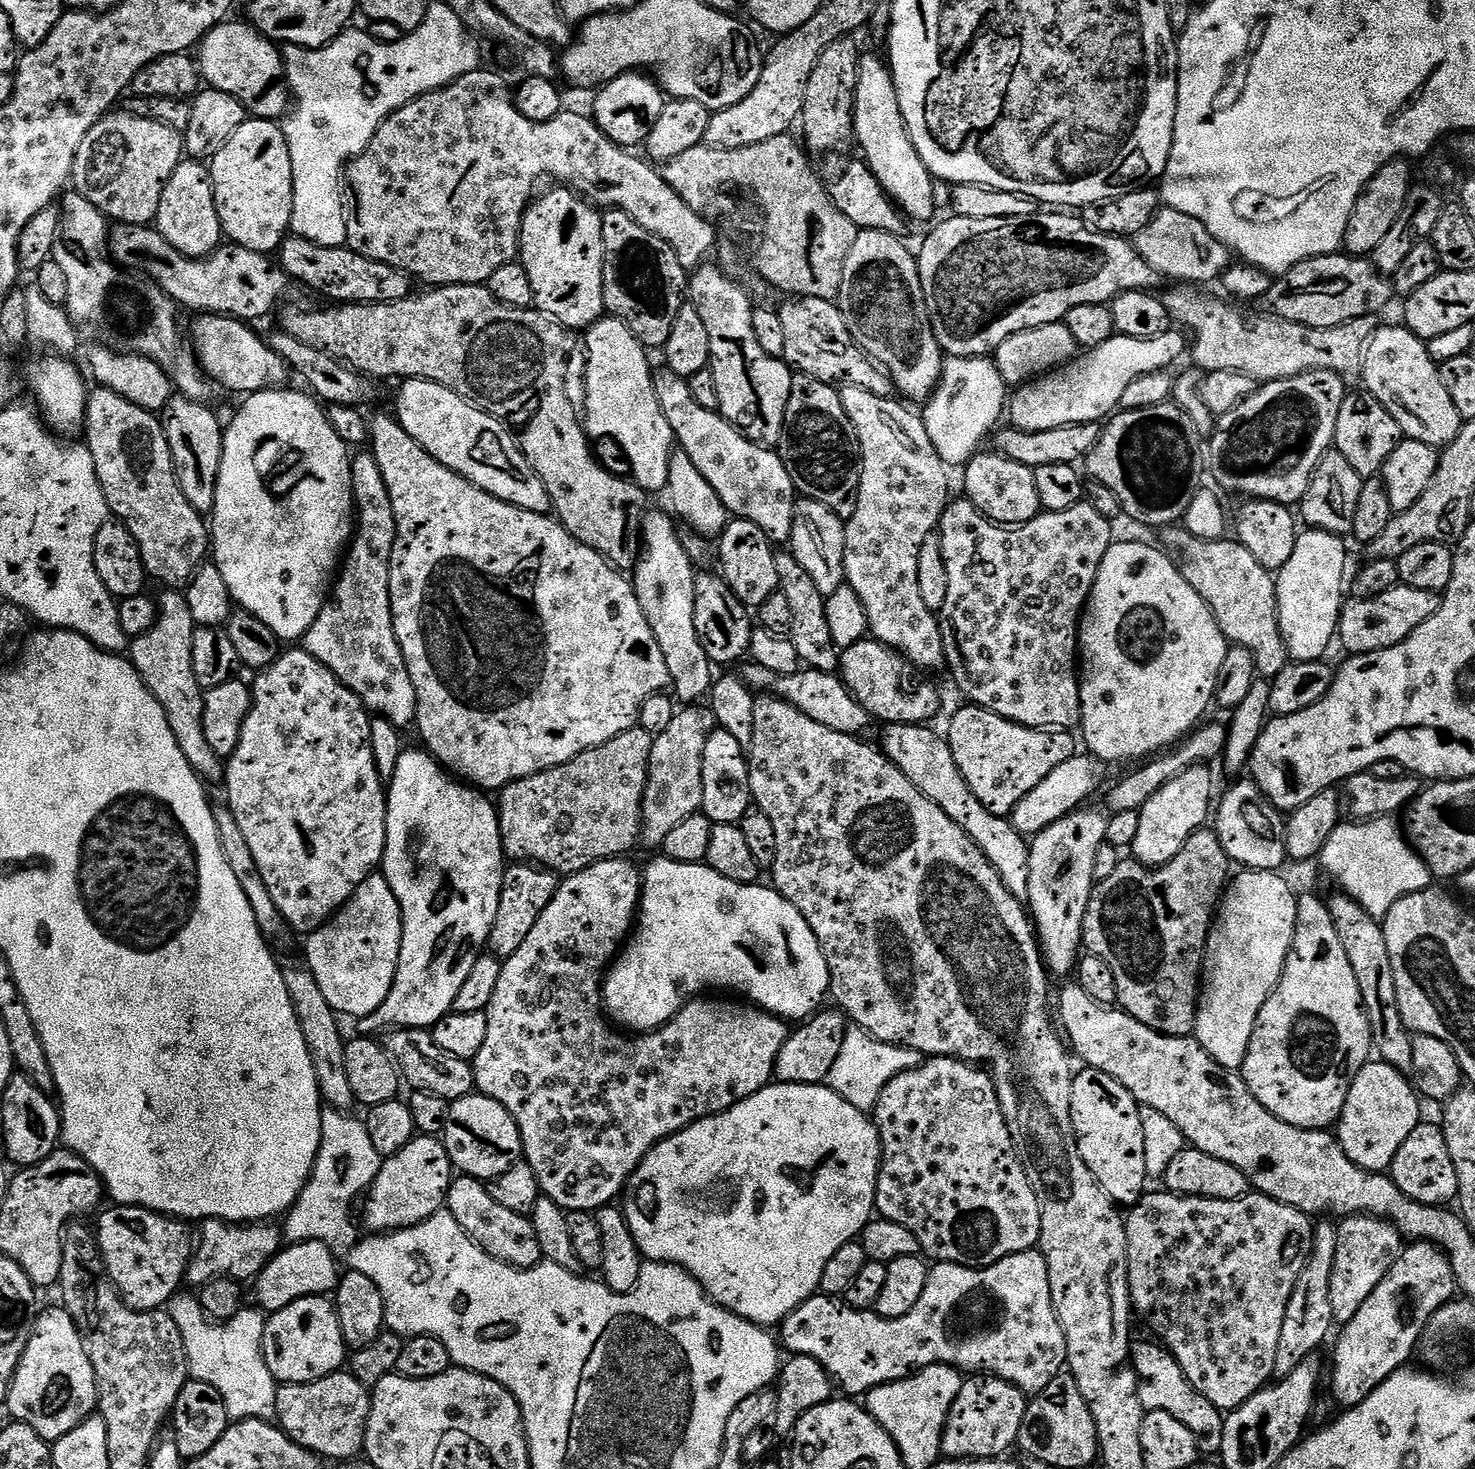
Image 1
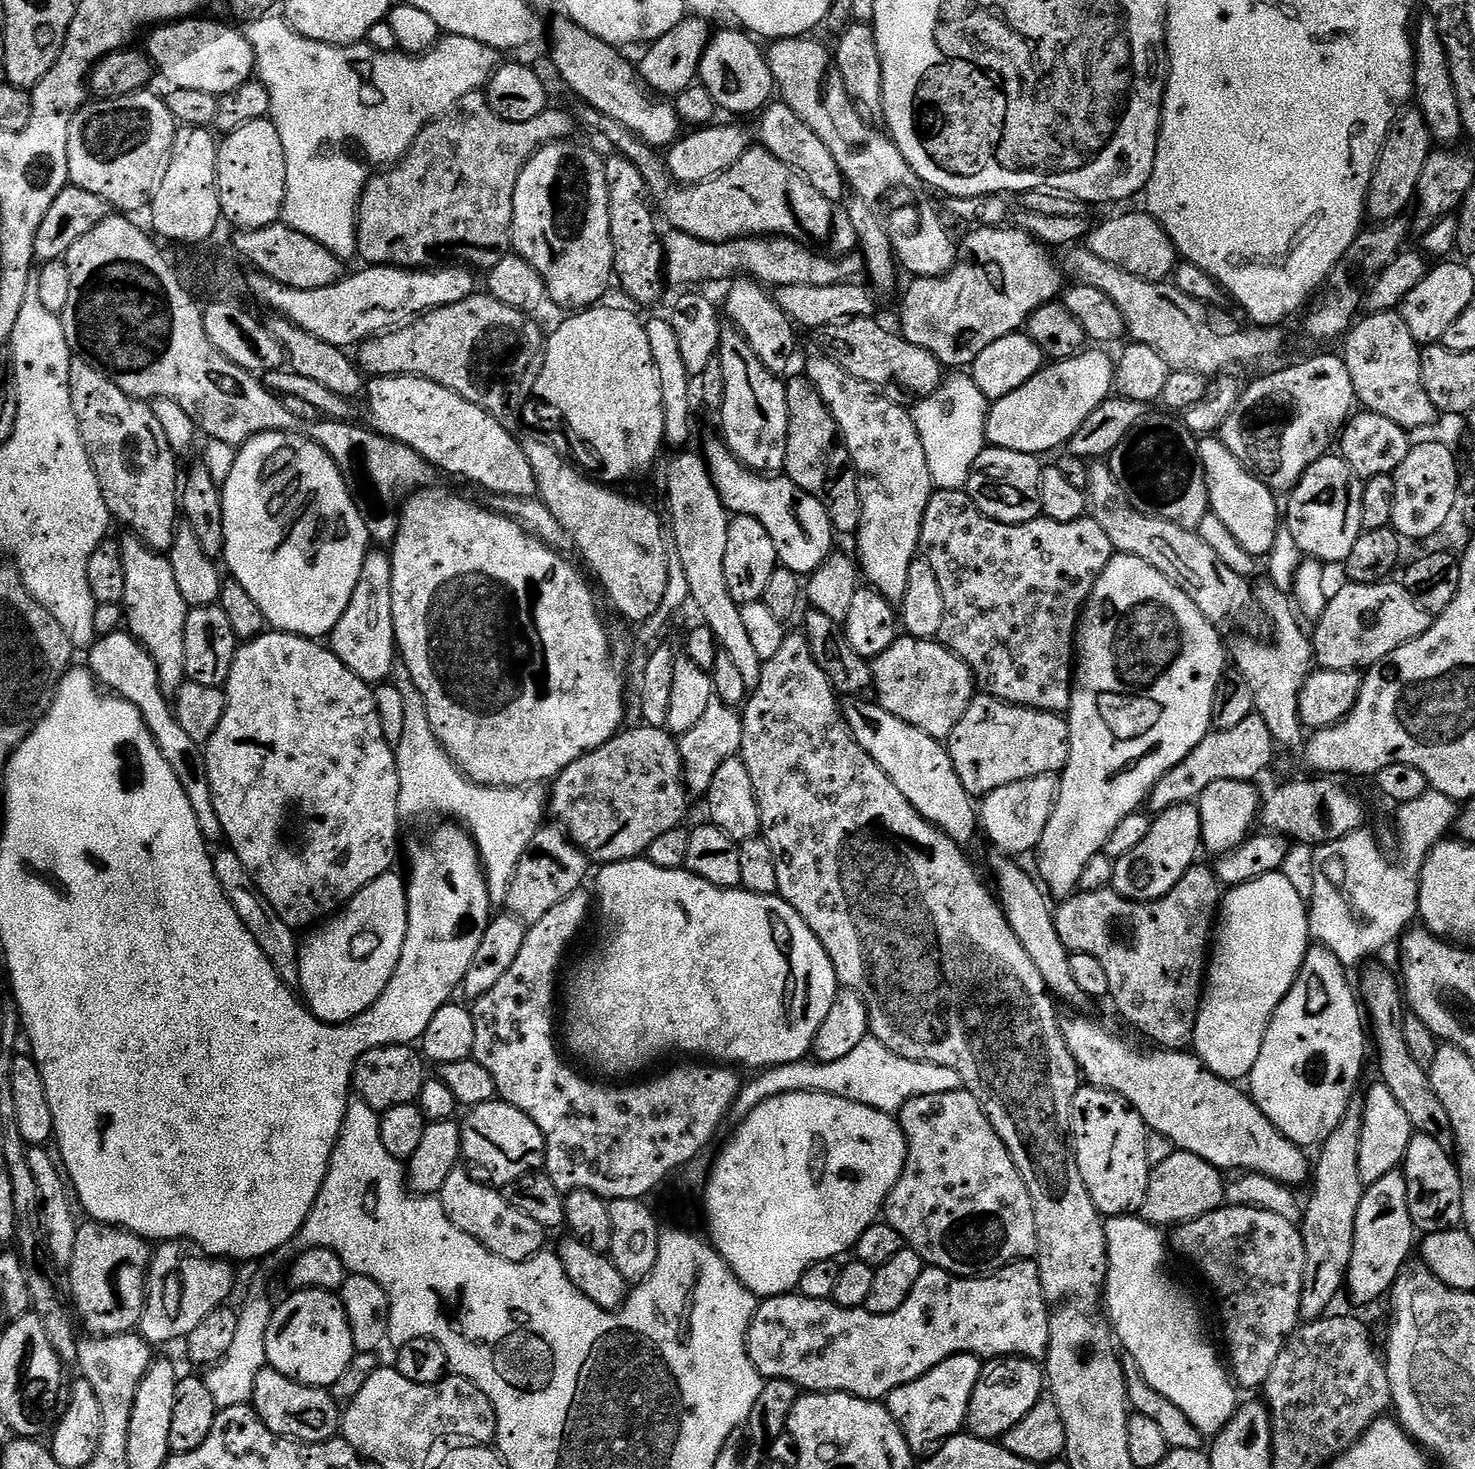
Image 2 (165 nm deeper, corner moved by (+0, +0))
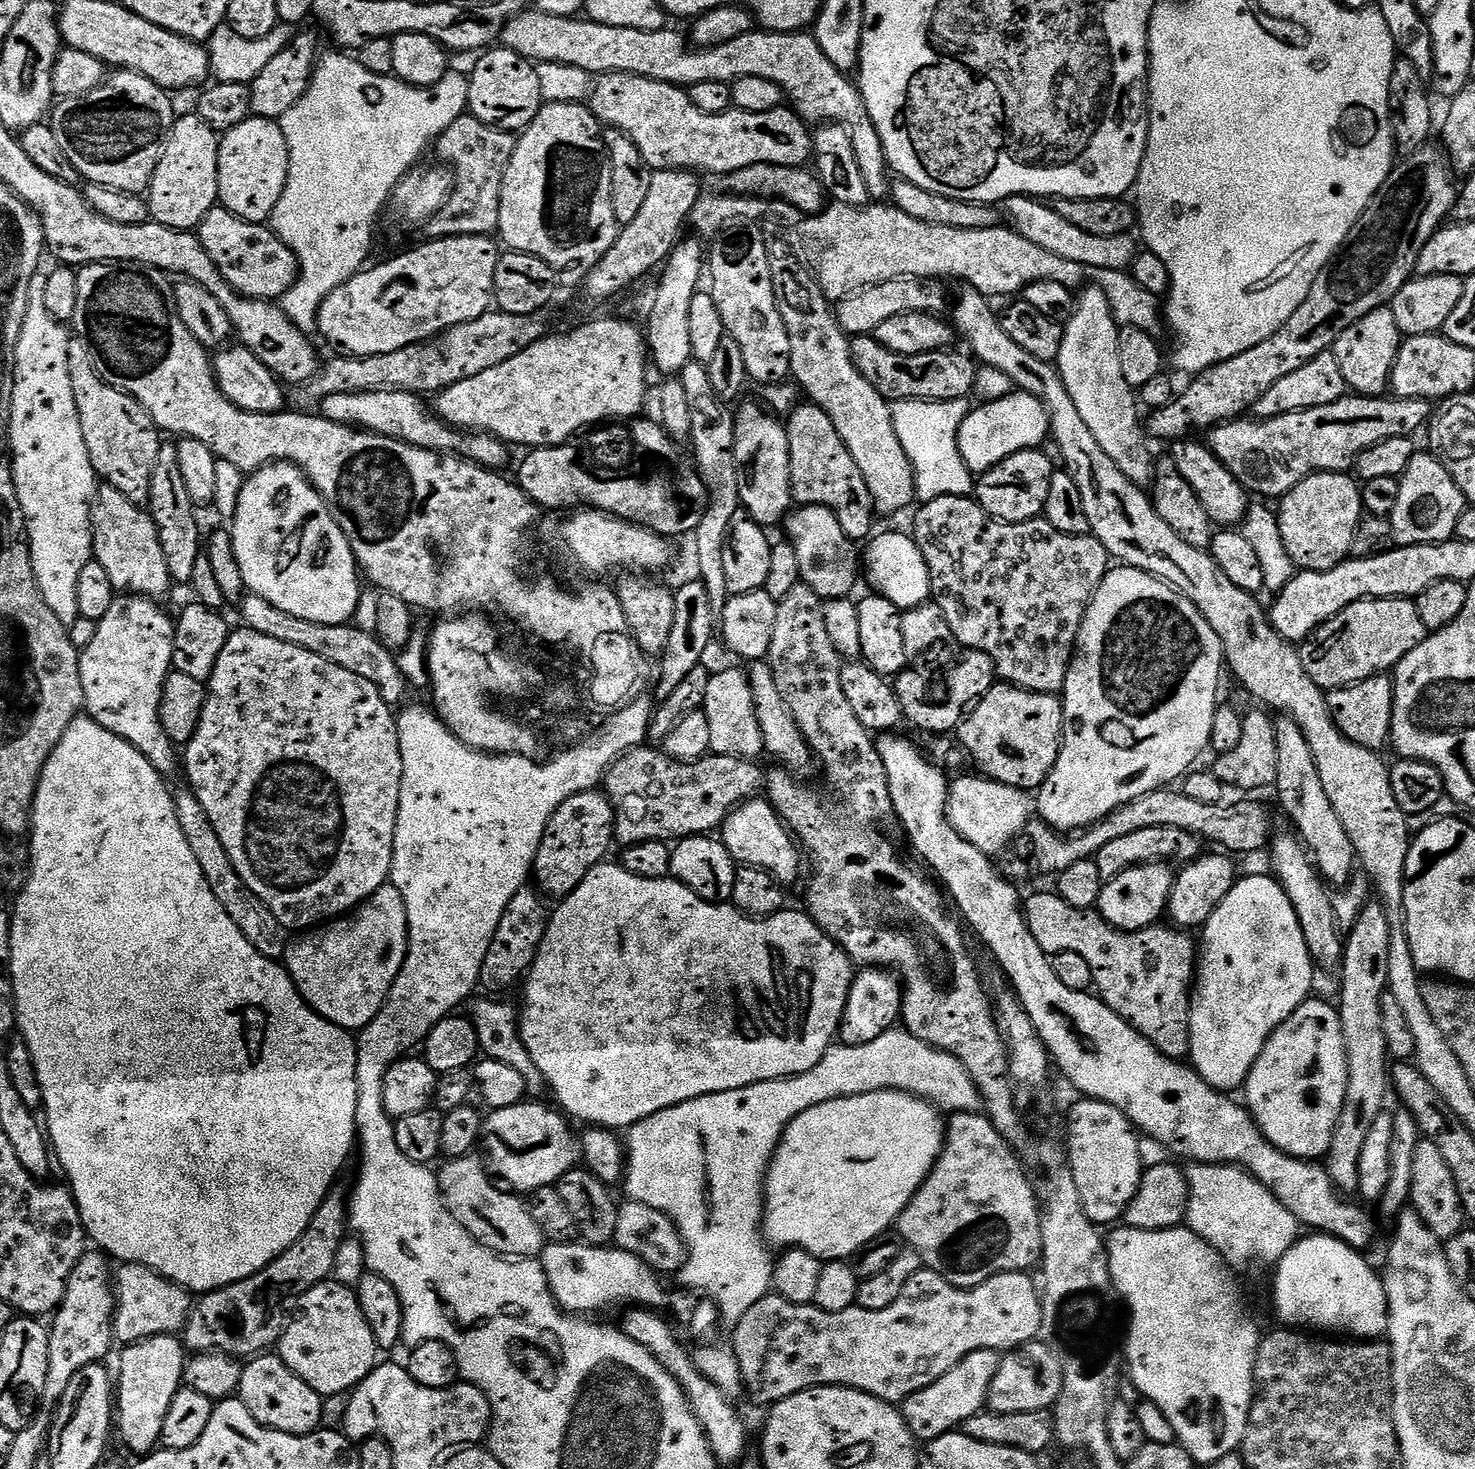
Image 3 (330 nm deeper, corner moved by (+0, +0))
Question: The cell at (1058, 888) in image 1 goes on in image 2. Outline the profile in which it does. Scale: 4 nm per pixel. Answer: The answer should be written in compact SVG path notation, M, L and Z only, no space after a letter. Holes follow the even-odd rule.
M1113 555L1097 578L1074 637L1072 705L1066 713L1068 763L1059 777L1056 805L1038 849L1039 879L1053 897L1067 898L1079 889L1086 862L1104 851L1114 826L1137 811L1162 774L1174 770L1208 736L1214 690L1226 671L1226 644L1216 632L1217 625L1204 617L1188 595L1142 558Z

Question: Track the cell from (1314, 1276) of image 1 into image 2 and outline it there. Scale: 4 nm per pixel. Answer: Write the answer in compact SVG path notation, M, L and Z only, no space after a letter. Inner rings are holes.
M1352 1097L1350 1106L1334 1129L1334 1134L1319 1145L1320 1157L1314 1160L1312 1197L1303 1205L1302 1219L1298 1225L1302 1242L1306 1246L1306 1270L1302 1278L1301 1321L1321 1319L1342 1292L1348 1278L1350 1254L1354 1254L1354 1218L1362 1206L1365 1182L1358 1174L1358 1145L1362 1136L1364 1097ZM1316 1180L1316 1185L1315 1184ZM1328 1308L1328 1309L1327 1309Z

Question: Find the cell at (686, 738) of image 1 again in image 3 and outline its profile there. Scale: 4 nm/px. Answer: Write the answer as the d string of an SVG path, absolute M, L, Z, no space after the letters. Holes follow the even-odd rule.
M736 668L713 671L706 686L706 702L702 711L710 722L711 755L754 761L759 761L765 755L764 739L758 726L754 694L750 694L747 671L740 669L739 672Z

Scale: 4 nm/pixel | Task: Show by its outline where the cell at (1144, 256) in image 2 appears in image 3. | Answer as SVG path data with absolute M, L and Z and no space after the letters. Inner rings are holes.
M1011 196L1006 201L1011 227L1015 228L1022 238L1030 238L1042 250L1050 250L1050 254L1058 254L1058 258L1066 258L1069 262L1078 262L1087 268L1102 270L1118 270L1128 272L1132 267L1138 251L1138 244L1132 241L1131 235L1098 238L1098 234L1086 234L1082 226L1074 226L1074 222L1066 222L1062 214L1058 214L1047 203L1031 196Z

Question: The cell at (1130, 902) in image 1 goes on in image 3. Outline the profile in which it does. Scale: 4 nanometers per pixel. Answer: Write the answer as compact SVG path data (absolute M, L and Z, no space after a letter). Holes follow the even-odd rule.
M1055 891L1036 892L1023 901L1024 918L1028 923L1030 934L1034 934L1038 946L1049 956L1057 956L1063 952L1079 954L1090 965L1090 974L1095 991L1114 1014L1118 1014L1142 1038L1146 1038L1164 1056L1171 1060L1183 1061L1190 1052L1190 1010L1192 1009L1192 990L1196 975L1198 959L1198 944L1191 940L1187 931L1175 926L1163 928L1163 923L1157 922L1150 928L1137 932L1124 932L1105 922L1099 911L1090 908L1075 908L1070 906Z

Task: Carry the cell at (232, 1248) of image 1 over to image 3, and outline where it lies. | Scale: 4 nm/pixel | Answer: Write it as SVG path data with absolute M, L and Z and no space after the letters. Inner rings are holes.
M121 1263L114 1272L116 1312L112 1315L112 1335L120 1346L136 1344L151 1336L170 1336L179 1333L194 1307L188 1289L172 1283L141 1264Z

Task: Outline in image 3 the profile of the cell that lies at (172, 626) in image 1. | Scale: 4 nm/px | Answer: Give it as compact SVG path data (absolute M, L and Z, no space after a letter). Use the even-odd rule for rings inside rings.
M104 484L96 493L92 506L92 550L94 558L110 574L117 593L147 596L159 601L160 596L174 588L170 570L166 570L166 554L162 554L162 542L158 538L158 526L152 520L151 511L130 502L126 494Z

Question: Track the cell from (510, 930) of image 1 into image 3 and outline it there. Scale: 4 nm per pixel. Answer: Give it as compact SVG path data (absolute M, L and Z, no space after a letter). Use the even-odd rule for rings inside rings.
M593 790L574 794L574 798L566 798L566 802L562 802L562 806L554 810L538 846L534 880L537 880L535 883L539 891L545 897L568 896L582 882L582 878L586 878L586 874L594 870L594 866L605 863L607 856L604 855L611 850L612 844L614 845L615 834L614 810L603 791Z

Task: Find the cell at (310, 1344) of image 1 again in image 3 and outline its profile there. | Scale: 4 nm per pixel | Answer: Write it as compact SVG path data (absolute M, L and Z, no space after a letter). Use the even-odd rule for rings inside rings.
M329 1278L315 1284L305 1296L295 1301L295 1308L296 1313L290 1316L280 1334L280 1359L322 1398L351 1393L378 1363L374 1334L370 1334L355 1291L349 1285Z

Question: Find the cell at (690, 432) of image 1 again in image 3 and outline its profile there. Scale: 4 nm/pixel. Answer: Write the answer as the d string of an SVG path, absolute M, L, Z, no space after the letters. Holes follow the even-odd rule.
M817 504L796 506L789 511L783 521L782 528L788 531L787 543L792 544L794 554L798 554L801 581L808 584L810 590L814 590L814 594L818 594L823 601L842 600L853 595L852 591L856 588L856 579L861 579L862 576L862 556L858 551L857 541L851 540L846 534L846 530L842 530L842 522L834 512Z

